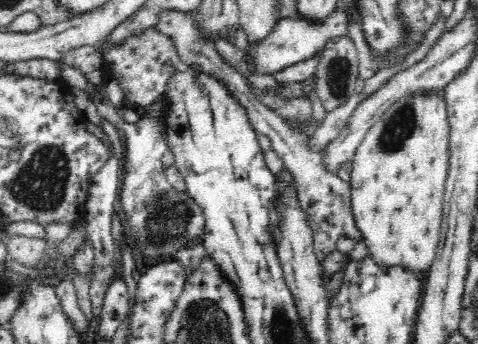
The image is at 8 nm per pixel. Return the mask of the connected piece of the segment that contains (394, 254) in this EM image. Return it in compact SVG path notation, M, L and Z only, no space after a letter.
M414 90L413 92L406 92L400 96L394 103L391 103L382 114L382 117L367 129L365 136L361 139L357 147L352 161L352 169L350 172L350 186L351 186L351 208L354 214L354 221L356 227L362 232L363 242L360 247L361 252L368 254L378 265L403 265L407 269L413 269L427 277L437 253L439 244L439 237L442 229L443 203L445 193L445 183L448 179L448 171L450 169L450 120L448 109L446 107L446 96L442 92L424 92L424 90Z

